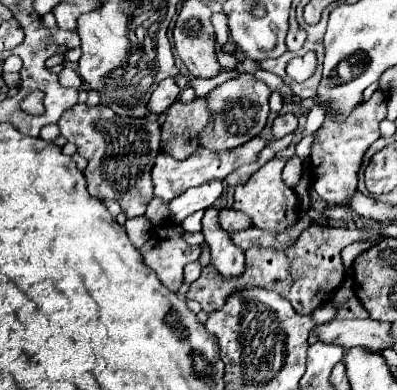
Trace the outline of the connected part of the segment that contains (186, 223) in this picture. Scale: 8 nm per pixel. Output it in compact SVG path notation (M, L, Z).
M196 211L196 213L192 213L190 217L186 217L180 225L182 225L182 229L186 229L186 231L200 231L200 227L202 227L202 217L204 217L204 211Z

